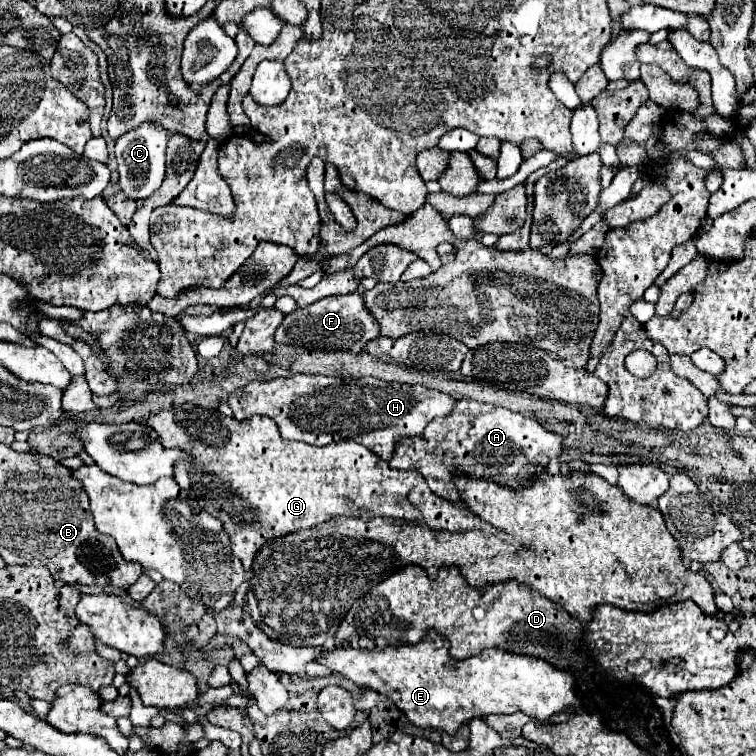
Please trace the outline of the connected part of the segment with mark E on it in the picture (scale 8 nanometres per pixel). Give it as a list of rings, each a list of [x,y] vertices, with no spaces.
[[[427,631],[417,645],[387,645],[385,649],[375,647],[373,651],[343,643],[331,651],[323,651],[315,661],[357,685],[387,695],[413,725],[433,727],[449,735],[455,735],[465,721],[491,713],[509,715],[521,711],[539,721],[547,721],[567,707],[579,705],[573,687],[575,681],[567,671],[537,657],[513,655],[497,647],[455,661],[449,657],[449,641],[437,631]]]

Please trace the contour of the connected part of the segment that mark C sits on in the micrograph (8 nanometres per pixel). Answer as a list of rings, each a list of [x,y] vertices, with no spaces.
[[[143,123],[141,127],[125,133],[115,141],[119,187],[129,199],[143,201],[161,187],[165,175],[165,149],[167,149],[167,131],[153,123]]]

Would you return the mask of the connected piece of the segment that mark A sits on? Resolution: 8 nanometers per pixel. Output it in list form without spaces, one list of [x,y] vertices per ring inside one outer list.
[[[459,399],[459,411],[453,411],[445,419],[429,421],[421,437],[403,439],[389,467],[421,473],[435,495],[457,503],[459,493],[451,479],[453,471],[463,471],[517,489],[527,485],[537,471],[547,469],[549,459],[559,457],[563,451],[563,439],[543,429],[537,421],[503,407]]]

